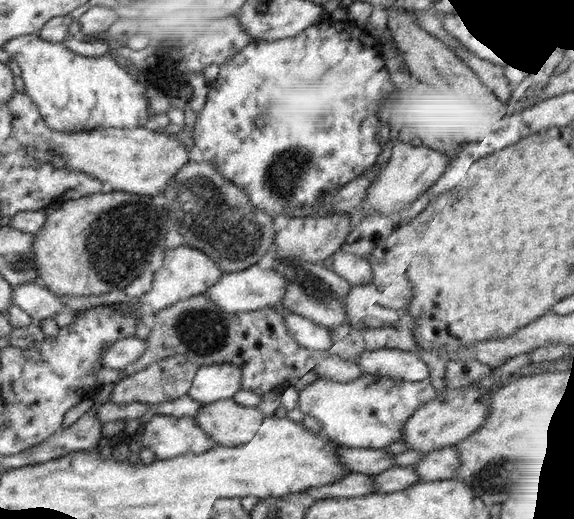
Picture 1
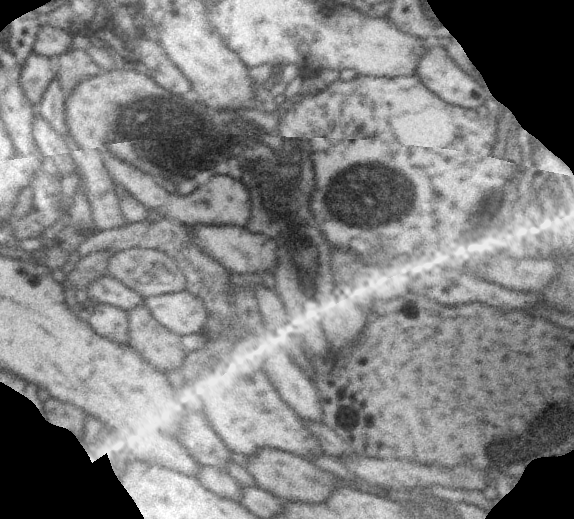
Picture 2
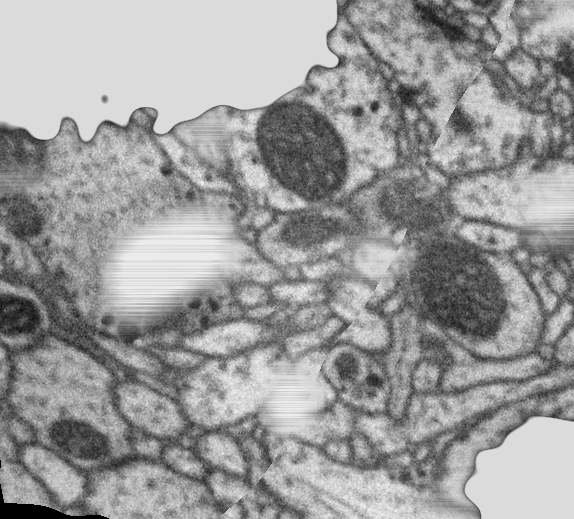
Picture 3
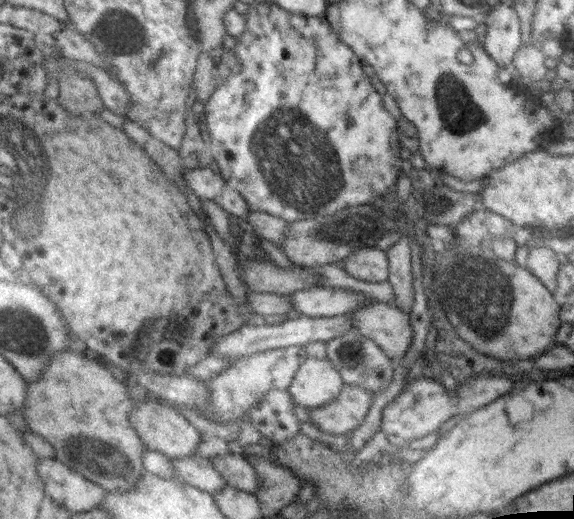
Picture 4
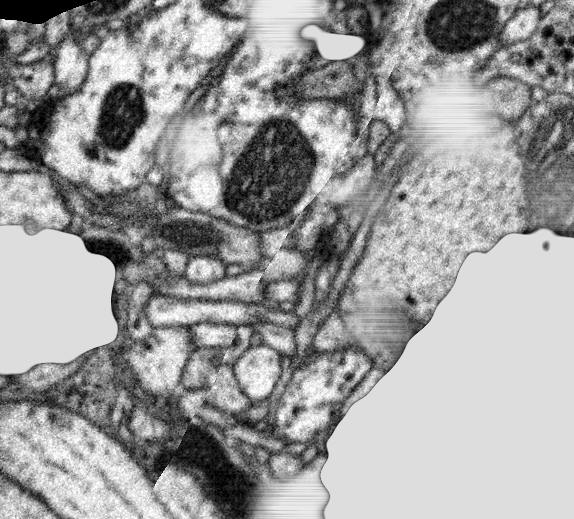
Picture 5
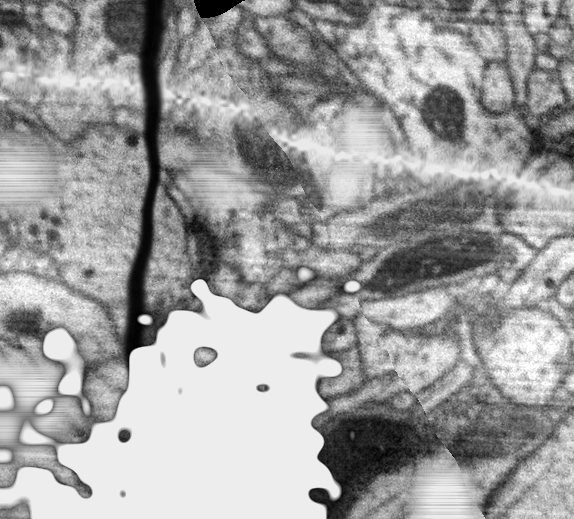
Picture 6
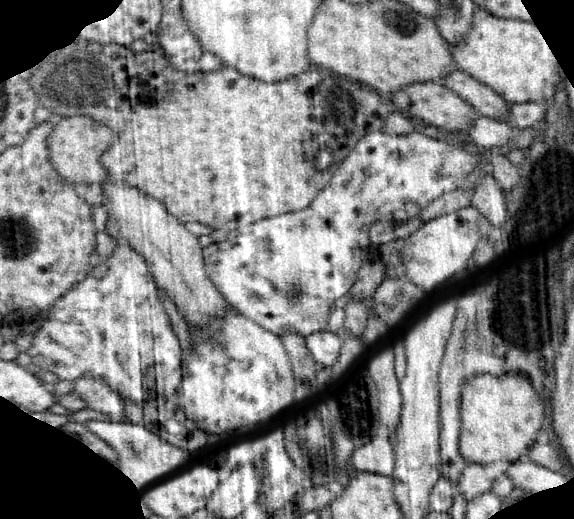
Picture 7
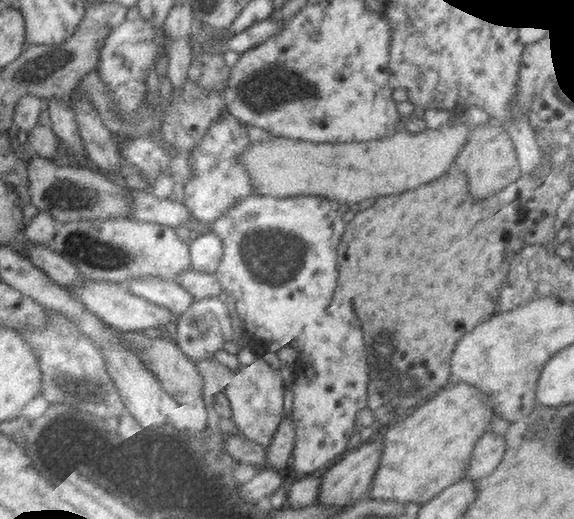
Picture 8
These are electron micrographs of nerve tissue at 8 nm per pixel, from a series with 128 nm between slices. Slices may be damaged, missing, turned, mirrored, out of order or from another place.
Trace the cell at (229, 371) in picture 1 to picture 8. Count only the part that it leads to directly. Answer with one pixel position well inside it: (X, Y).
(255, 392)

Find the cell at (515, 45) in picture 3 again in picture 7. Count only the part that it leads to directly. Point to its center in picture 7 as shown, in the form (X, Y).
(232, 496)

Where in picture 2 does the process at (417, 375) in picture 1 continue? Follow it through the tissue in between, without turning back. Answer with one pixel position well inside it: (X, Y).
(291, 383)

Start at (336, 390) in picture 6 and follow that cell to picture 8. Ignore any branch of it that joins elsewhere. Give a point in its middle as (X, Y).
(179, 377)

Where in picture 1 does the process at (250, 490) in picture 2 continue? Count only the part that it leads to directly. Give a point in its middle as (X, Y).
(443, 464)

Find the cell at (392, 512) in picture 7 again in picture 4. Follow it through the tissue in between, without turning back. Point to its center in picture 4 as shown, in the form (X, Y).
(540, 191)

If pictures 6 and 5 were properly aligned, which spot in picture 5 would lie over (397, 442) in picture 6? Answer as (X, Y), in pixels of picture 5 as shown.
(142, 470)

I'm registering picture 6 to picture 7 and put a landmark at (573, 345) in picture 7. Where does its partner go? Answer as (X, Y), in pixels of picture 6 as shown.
(522, 472)

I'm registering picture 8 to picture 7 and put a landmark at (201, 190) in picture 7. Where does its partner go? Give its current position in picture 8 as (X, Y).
(391, 230)

